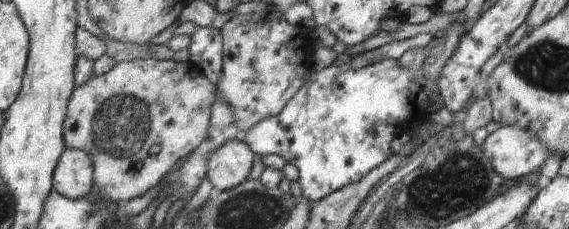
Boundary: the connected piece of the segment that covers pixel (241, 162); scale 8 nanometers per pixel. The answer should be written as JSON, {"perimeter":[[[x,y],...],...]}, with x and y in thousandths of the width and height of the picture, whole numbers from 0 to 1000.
{"perimeter":[[[424,598],[401,611],[364,703],[362,773],[376,838],[392,838],[438,782],[445,712],[445,659]]]}

